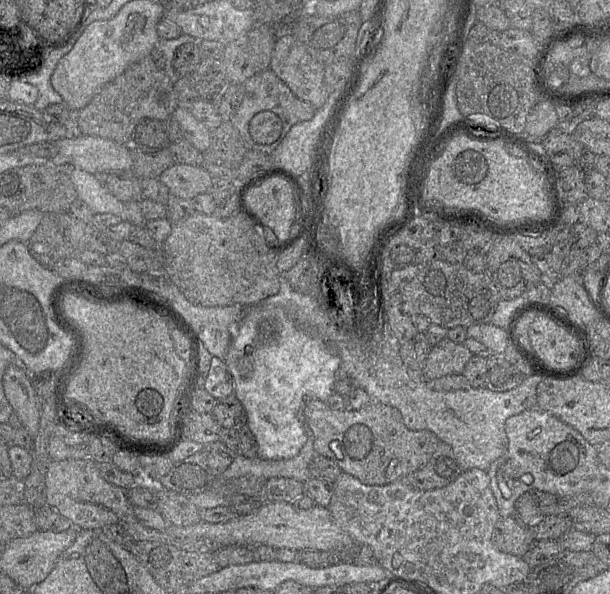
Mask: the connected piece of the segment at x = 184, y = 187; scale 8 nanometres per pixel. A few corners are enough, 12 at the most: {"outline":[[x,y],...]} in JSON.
{"outline":[[175,163],[158,179],[171,196],[209,193],[212,176],[201,165]]}

